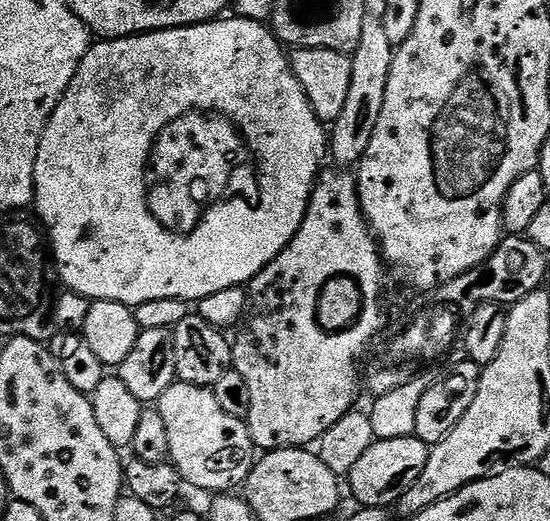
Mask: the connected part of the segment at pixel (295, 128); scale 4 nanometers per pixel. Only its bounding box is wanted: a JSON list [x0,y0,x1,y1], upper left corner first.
[34,19,330,306]

